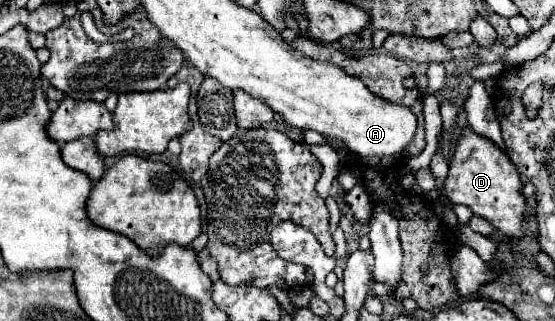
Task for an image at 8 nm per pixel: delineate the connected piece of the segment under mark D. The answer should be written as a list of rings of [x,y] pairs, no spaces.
[[[465,129],[457,141],[457,151],[451,159],[443,195],[453,203],[467,205],[475,215],[489,221],[503,235],[521,239],[523,213],[527,207],[527,199],[521,189],[521,177],[515,173],[515,165],[509,161],[509,157],[493,141],[473,133],[471,129]]]

